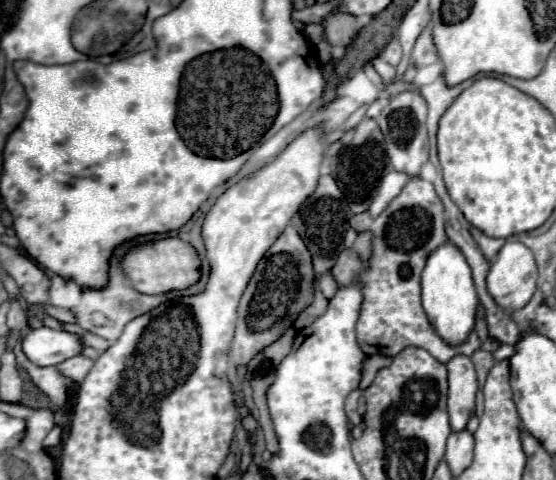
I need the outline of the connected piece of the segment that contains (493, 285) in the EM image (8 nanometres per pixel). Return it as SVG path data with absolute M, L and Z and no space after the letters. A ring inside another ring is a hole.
M507 240L507 244L503 246L503 250L499 250L499 254L487 274L489 294L493 296L493 300L499 304L499 308L503 312L511 314L513 310L519 310L529 304L531 296L535 294L535 282L537 282L537 264L535 264L531 250L521 242Z

